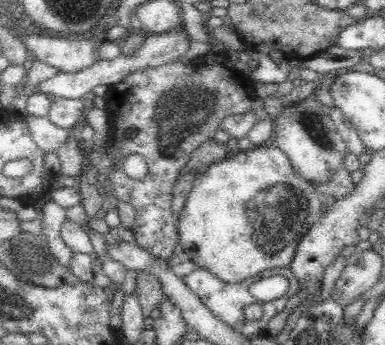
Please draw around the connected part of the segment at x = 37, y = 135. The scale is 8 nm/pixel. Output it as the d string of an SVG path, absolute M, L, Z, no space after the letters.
M25 114L24 118L34 142L44 151L55 151L68 137L68 130L55 126L48 117Z

